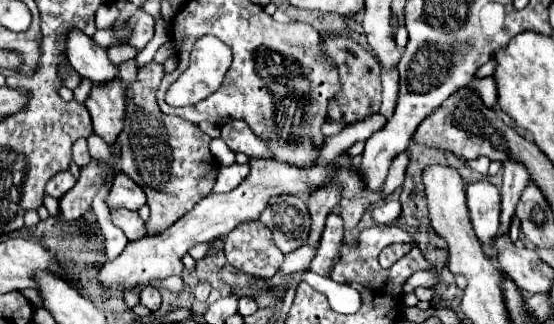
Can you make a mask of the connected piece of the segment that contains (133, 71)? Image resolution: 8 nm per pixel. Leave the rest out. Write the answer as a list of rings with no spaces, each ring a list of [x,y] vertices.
[[[135,58],[120,65],[120,79],[124,81],[124,85],[132,85],[136,81],[138,70]]]

